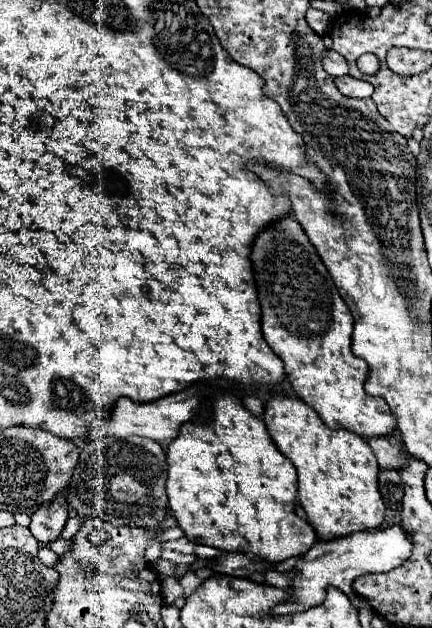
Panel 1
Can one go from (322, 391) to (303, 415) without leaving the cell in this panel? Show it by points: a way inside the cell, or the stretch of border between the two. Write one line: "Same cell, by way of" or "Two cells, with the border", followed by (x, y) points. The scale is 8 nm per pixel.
Two cells, with the border (297, 397), (305, 401), (309, 407), (312, 407), (331, 429), (349, 429), (349, 431), (353, 431), (353, 433), (368, 439)

